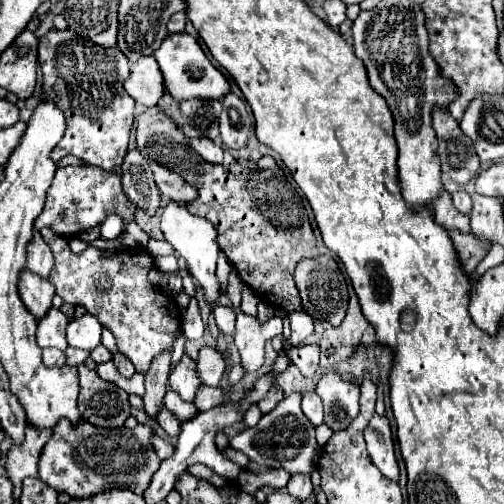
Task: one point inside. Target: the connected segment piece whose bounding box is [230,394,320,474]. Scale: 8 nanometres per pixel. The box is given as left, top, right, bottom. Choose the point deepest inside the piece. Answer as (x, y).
(284, 438)

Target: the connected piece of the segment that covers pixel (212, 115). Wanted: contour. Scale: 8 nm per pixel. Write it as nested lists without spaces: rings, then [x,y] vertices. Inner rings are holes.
[[[166,92],[158,106],[178,124],[178,128],[188,136],[200,136],[218,140],[218,116],[222,112],[220,100],[182,100],[176,102]]]

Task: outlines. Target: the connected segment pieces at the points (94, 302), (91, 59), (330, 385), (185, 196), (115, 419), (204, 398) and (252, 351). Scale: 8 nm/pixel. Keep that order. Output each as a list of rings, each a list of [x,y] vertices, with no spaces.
[[[50,228],[40,230],[40,234],[54,252],[50,282],[54,284],[56,294],[64,302],[72,306],[80,304],[90,314],[98,316],[100,324],[114,334],[118,350],[132,360],[136,372],[146,374],[152,360],[164,350],[170,350],[174,340],[182,336],[178,334],[182,320],[174,298],[146,280],[148,270],[154,268],[152,256],[144,248],[128,248],[110,258],[102,258],[98,248],[74,254],[68,248],[68,240],[56,236]]]
[[[50,30],[40,38],[38,58],[44,72],[44,96],[54,100],[66,114],[66,134],[52,152],[52,160],[60,160],[68,154],[114,170],[122,164],[128,138],[134,124],[134,100],[122,88],[130,74],[130,62],[118,48],[102,48],[82,36],[64,30]]]
[[[326,372],[316,384],[316,394],[324,402],[324,422],[334,430],[344,430],[358,416],[360,388],[342,380],[338,372]]]
[[[150,162],[150,168],[154,172],[154,178],[156,178],[156,184],[158,184],[158,190],[170,198],[170,200],[176,200],[176,202],[192,202],[198,198],[198,190],[188,184],[186,180],[182,180],[182,176],[176,176],[174,172],[166,170],[164,166],[156,164],[156,162]]]
[[[78,366],[80,394],[78,408],[82,418],[98,428],[120,428],[130,416],[128,394],[112,382],[102,380],[96,370]]]
[[[202,386],[202,388],[198,390],[198,394],[196,394],[194,404],[196,404],[196,408],[198,408],[200,412],[204,412],[204,410],[210,410],[210,408],[214,408],[214,406],[220,406],[222,400],[224,400],[222,388]]]
[[[238,312],[236,318],[236,346],[242,356],[245,373],[258,370],[264,363],[265,344],[274,336],[282,334],[282,318],[272,316],[266,322],[260,322],[256,316]]]

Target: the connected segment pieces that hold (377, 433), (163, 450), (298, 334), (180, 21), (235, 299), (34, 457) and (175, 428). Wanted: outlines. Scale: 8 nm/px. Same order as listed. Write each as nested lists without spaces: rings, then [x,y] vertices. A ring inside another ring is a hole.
[[[374,414],[374,418],[370,420],[370,424],[364,432],[364,438],[368,444],[370,458],[378,466],[378,470],[386,478],[398,480],[400,470],[398,470],[398,462],[396,462],[396,454],[394,454],[394,440],[392,440],[392,430],[390,430],[388,418]]]
[[[154,436],[154,452],[164,460],[164,458],[168,458],[168,456],[172,456],[172,452],[174,452],[174,446],[172,444],[168,444],[166,440],[162,440],[160,436]]]
[[[304,310],[302,312],[288,312],[288,320],[290,320],[292,334],[286,342],[288,342],[288,346],[294,348],[294,346],[300,346],[306,336],[312,334],[314,324],[312,324],[312,318]]]
[[[178,12],[168,20],[168,34],[176,34],[176,32],[184,32],[184,24],[186,24],[186,14]]]
[[[230,272],[230,278],[228,278],[228,298],[232,300],[232,306],[238,308],[240,306],[240,290],[242,290],[242,280],[238,276],[238,272]]]
[[[26,426],[24,444],[22,446],[12,444],[6,458],[6,470],[8,470],[8,478],[14,482],[16,500],[20,498],[22,492],[22,480],[28,476],[38,476],[38,458],[50,436],[52,430],[36,430],[32,426]]]
[[[166,408],[160,410],[160,414],[158,414],[156,420],[158,420],[158,424],[164,428],[164,432],[166,432],[168,436],[172,436],[172,438],[178,436],[178,432],[180,432],[180,422],[178,422]]]

